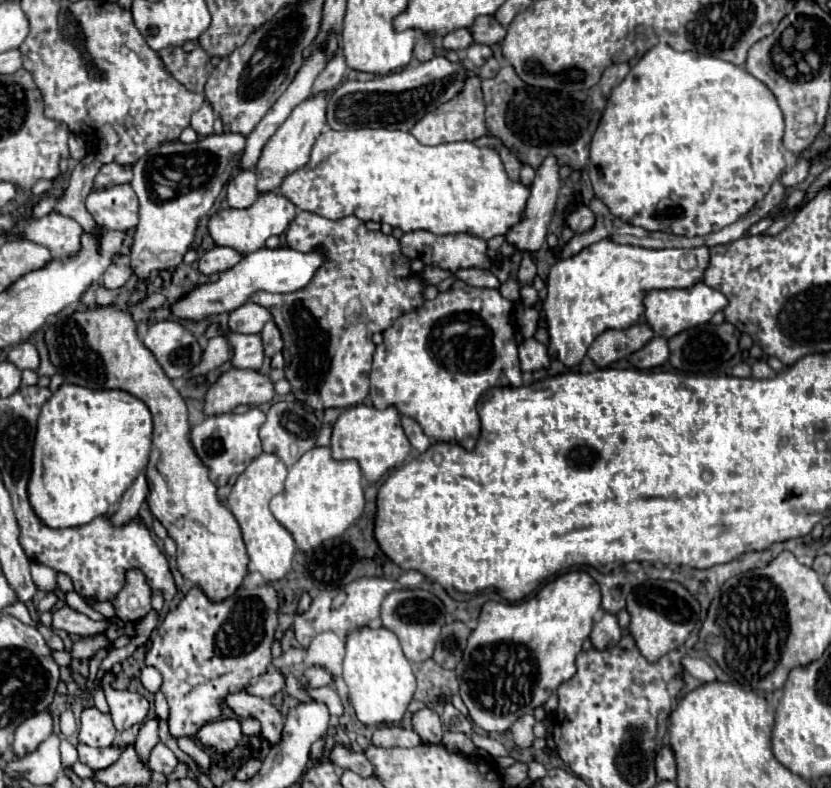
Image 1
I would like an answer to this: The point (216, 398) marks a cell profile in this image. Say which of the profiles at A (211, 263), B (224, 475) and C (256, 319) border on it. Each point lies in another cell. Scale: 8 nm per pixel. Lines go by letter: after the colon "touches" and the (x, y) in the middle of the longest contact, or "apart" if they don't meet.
A: apart
B: touches (219, 414)
C: apart

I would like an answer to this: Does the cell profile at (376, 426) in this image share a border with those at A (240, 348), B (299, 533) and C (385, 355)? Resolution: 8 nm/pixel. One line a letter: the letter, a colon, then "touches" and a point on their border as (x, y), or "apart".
A: apart
B: touches (347, 459)
C: touches (389, 406)

